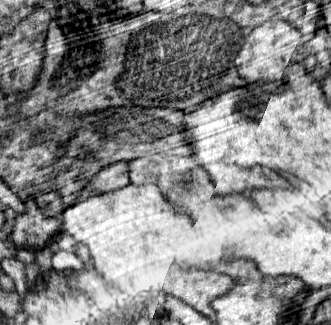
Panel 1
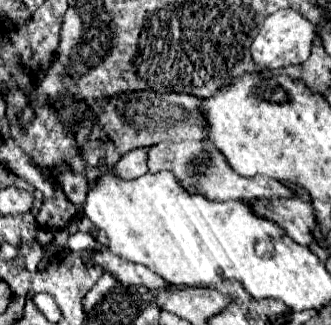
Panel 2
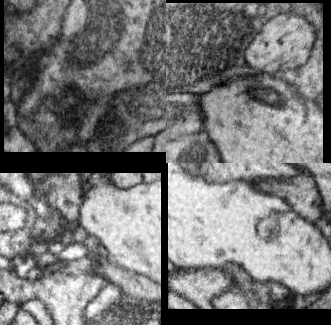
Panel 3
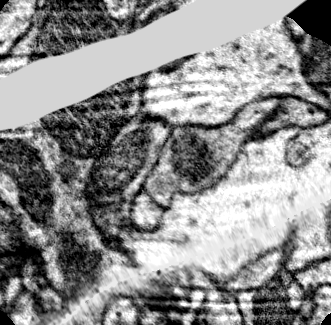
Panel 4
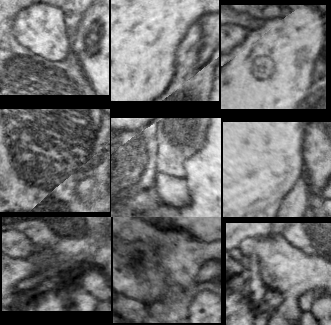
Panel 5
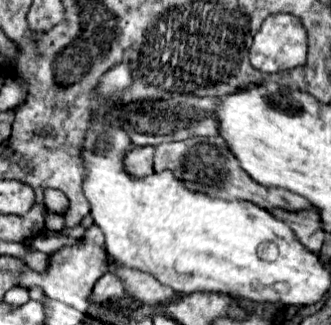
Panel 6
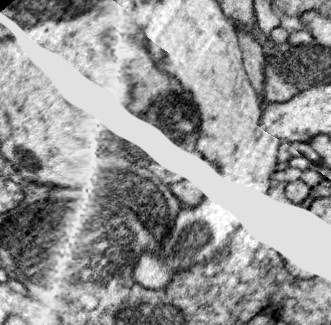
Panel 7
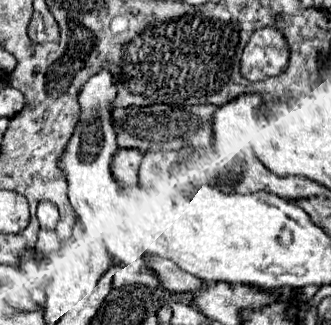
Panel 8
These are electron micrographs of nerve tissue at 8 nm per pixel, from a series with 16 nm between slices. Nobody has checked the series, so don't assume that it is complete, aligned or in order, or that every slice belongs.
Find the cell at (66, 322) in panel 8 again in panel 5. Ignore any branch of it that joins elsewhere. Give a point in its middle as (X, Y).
(289, 268)

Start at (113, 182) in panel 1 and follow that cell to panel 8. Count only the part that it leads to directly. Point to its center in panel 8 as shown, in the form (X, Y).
(124, 168)

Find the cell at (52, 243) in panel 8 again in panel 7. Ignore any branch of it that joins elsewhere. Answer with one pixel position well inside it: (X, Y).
(314, 177)

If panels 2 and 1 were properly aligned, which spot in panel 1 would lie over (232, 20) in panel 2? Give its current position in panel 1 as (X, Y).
(215, 36)

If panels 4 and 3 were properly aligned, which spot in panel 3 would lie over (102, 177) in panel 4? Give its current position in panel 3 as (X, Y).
(142, 98)

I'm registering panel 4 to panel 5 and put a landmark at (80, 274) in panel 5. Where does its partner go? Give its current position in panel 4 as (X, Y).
(23, 257)

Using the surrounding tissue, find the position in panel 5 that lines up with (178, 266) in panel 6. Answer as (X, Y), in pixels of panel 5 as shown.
(278, 170)

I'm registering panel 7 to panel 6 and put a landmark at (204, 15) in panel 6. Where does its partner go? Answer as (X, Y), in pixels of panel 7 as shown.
(38, 267)

